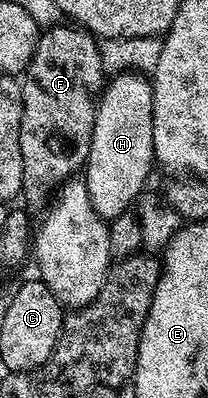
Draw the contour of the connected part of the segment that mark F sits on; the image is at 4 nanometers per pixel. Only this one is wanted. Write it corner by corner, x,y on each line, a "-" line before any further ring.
61,22
39,33
34,54
24,67
19,81
24,109
18,134
24,167
22,196
36,208
45,207
44,199
53,195
57,182
79,173
88,163
96,106
106,80
101,51
97,37
87,28

